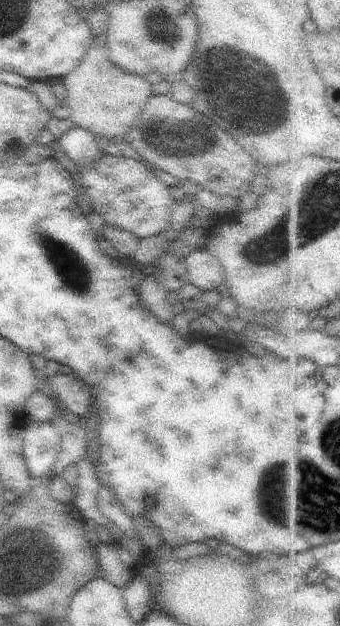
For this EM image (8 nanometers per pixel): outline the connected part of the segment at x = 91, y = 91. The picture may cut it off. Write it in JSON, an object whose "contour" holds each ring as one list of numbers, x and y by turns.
{"contour":[[107,33,94,34,92,44,82,62,63,78,67,97,64,103,70,107,70,120,75,126,90,131,99,139,125,142,126,131,140,119,152,96,152,84,146,77,135,75,110,62]]}

